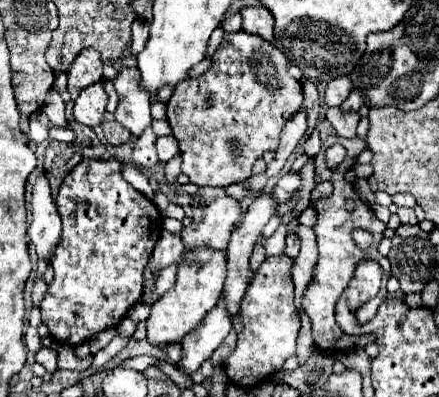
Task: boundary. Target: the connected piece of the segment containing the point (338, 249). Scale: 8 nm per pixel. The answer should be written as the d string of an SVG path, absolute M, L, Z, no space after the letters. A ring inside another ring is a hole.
M331 135L331 137L327 137L327 139L323 141L321 151L317 153L317 159L315 159L315 165L317 165L317 169L315 169L315 181L331 179L333 185L335 185L331 197L321 197L321 199L317 199L317 201L311 203L311 207L317 211L317 225L315 225L313 231L315 231L315 235L317 235L319 261L317 261L315 271L313 271L313 281L311 281L311 285L307 287L307 291L305 291L305 295L303 295L303 309L305 309L305 313L311 317L311 323L313 323L313 341L315 341L315 347L321 349L321 351L355 349L355 347L345 347L345 345L343 345L345 333L343 333L343 331L337 327L337 323L335 323L335 303L339 301L341 293L345 291L345 287L347 287L349 281L353 279L355 267L357 267L357 263L359 263L361 259L373 259L373 261L377 261L377 263L383 267L382 284L379 294L377 295L379 295L381 301L385 301L385 295L387 295L386 284L389 275L391 275L391 267L389 267L389 259L383 257L383 255L379 253L379 249L377 249L379 241L383 239L383 231L385 231L387 225L375 217L375 213L371 211L371 207L365 205L365 203L357 197L357 193L349 187L349 183L343 179L345 171L349 171L349 169L355 165L357 155L359 155L365 147L367 147L367 143L365 143L363 139L359 139L359 137L355 137L355 139L343 139L343 137L339 137L339 135ZM335 143L343 145L345 151L347 151L347 155L345 155L345 159L343 159L341 165L337 165L335 169L329 169L329 167L327 167L327 161L325 161L325 153L327 153L327 149L329 149L331 145L335 145ZM349 197L355 201L355 209L353 209L353 211L347 211L347 207L345 207L345 201L347 201ZM357 227L369 229L369 231L373 233L373 245L371 245L367 251L361 251L361 249L355 245L355 241L351 239L351 231L357 229Z

